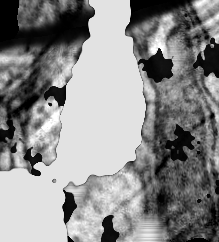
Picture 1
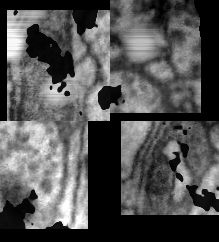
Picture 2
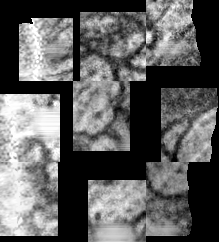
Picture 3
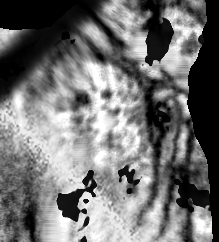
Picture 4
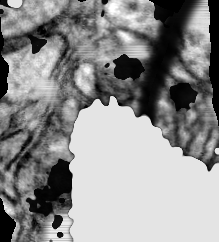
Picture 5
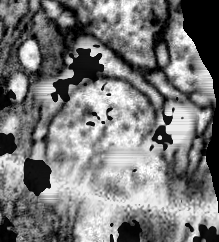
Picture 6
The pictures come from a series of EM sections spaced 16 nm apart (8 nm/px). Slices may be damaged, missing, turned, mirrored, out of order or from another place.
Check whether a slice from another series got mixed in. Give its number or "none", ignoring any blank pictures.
3

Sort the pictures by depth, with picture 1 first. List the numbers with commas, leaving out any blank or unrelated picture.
1, 2, 4, 5, 6

